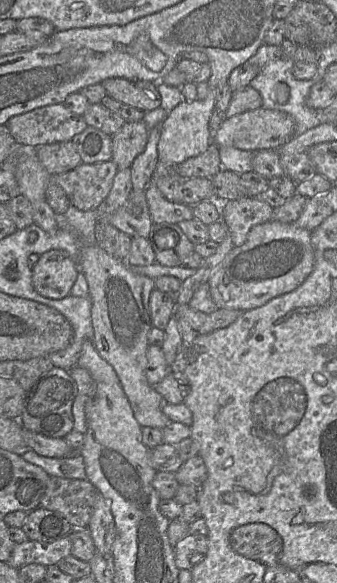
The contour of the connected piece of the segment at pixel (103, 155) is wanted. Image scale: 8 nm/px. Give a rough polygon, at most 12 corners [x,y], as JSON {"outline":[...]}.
{"outline":[[89,127],[71,142],[82,163],[112,158],[112,137]]}

